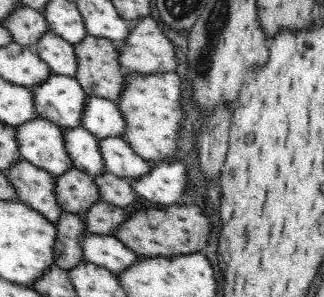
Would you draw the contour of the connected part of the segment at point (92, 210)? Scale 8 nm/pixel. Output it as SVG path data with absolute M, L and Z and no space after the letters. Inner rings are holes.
M100 198L97 203L93 203L89 207L87 213L83 213L80 217L83 220L83 224L85 224L85 231L95 235L115 236L113 231L123 221L127 221L131 214L129 214L129 209L111 205Z

